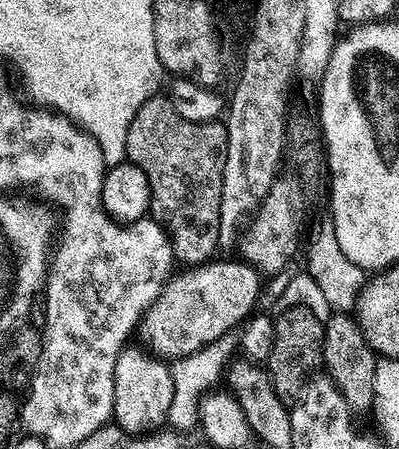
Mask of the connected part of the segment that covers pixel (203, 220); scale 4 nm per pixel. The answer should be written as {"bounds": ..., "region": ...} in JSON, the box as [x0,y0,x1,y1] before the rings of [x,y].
{"bounds":[126,95,228,263],"region":[[[155,95],[149,97],[136,111],[128,127],[126,140],[126,160],[130,161],[144,175],[148,175],[150,184],[149,216],[164,227],[179,250],[186,252],[190,263],[205,263],[211,260],[212,253],[202,249],[202,245],[217,246],[220,235],[220,191],[224,183],[224,163],[228,151],[228,131],[221,120],[193,122],[184,119],[176,111],[169,96]]]}

